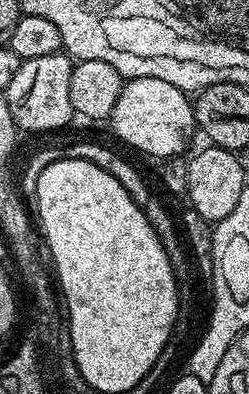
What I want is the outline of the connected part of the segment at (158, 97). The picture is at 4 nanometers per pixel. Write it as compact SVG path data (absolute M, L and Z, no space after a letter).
M155 78L123 81L120 100L116 100L116 108L112 108L108 122L114 125L115 136L124 145L142 154L151 154L154 160L185 155L196 135L194 104L187 91L176 88L176 84L168 84L168 80Z

